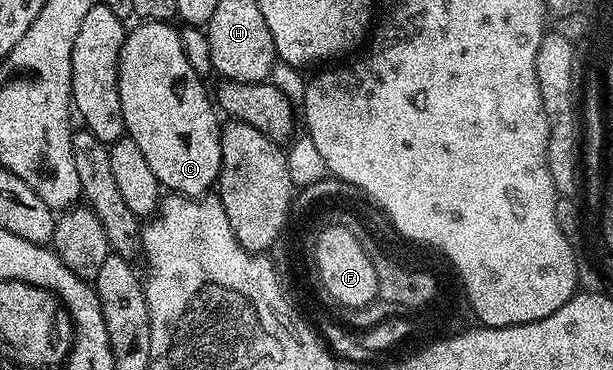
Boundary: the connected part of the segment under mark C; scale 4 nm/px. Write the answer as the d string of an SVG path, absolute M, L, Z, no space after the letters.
M141 21L124 35L124 47L120 49L118 68L118 96L122 104L124 133L138 144L150 172L159 180L165 191L186 198L203 198L208 190L217 185L222 164L220 131L222 122L216 119L217 107L210 97L210 90L204 87L205 79L190 68L186 52L182 52L180 30L167 22Z

